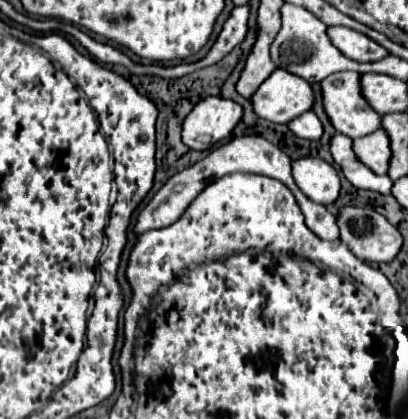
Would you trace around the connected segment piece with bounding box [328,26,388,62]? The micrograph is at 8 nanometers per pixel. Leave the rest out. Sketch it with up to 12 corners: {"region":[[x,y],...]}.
{"region":[[330,26],[332,44],[356,62],[378,62],[384,46],[350,28]]}

